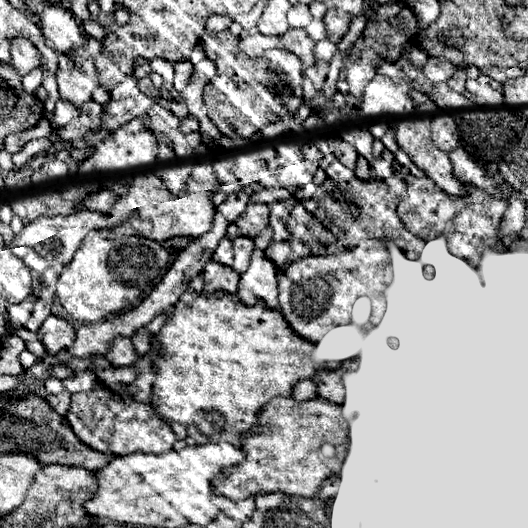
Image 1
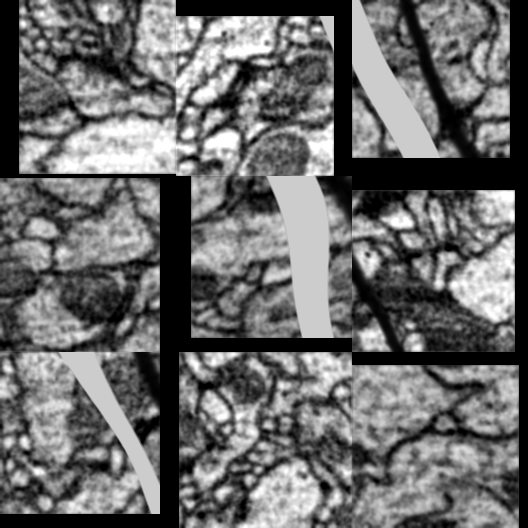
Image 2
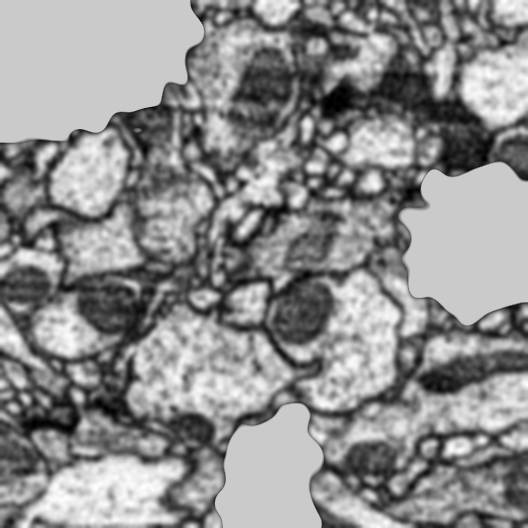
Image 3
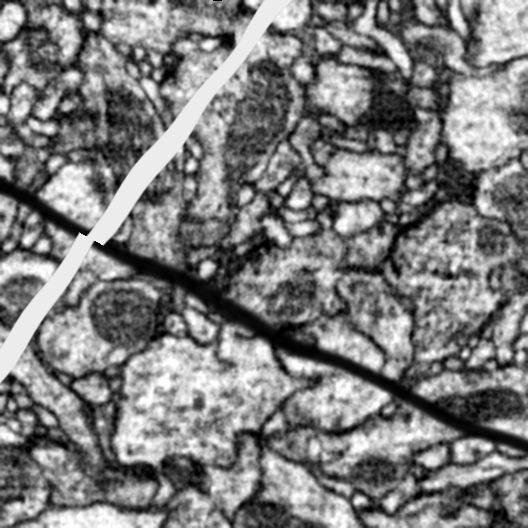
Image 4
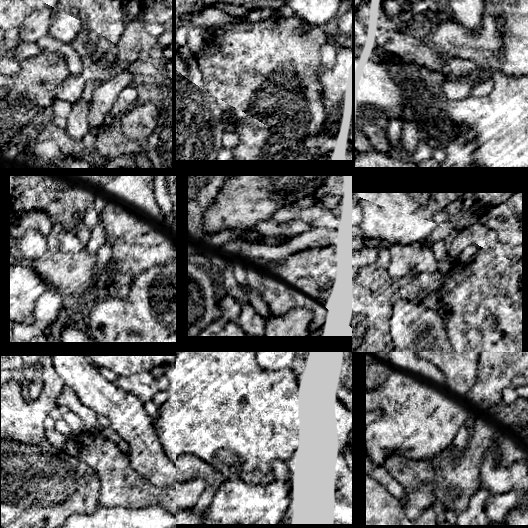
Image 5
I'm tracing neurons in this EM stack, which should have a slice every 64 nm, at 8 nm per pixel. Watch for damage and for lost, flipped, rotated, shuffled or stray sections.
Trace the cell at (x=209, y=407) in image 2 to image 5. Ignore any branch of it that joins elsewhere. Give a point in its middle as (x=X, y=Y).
(x=78, y=127)

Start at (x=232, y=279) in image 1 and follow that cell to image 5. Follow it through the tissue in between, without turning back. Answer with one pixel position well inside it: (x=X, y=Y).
(x=251, y=323)

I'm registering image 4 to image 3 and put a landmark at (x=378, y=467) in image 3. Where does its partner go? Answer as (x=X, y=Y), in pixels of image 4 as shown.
(x=378, y=482)

